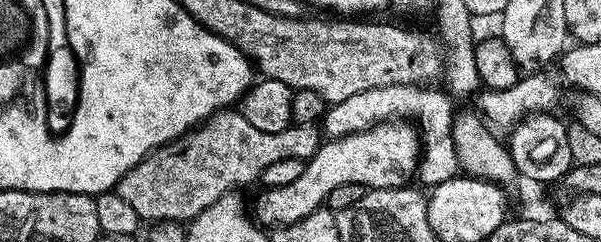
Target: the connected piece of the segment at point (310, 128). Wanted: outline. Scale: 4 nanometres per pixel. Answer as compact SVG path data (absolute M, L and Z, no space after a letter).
M242 110L216 111L204 123L200 123L180 139L150 151L137 166L129 169L129 173L119 178L117 193L128 205L137 209L140 220L190 221L205 209L209 209L209 205L216 203L221 196L230 195L236 189L243 189L239 187L253 182L254 179L255 182L262 180L265 169L269 169L269 165L274 165L277 161L285 161L285 157L297 157L304 161L312 159L317 153L320 142L320 128L313 123L297 123L281 133L261 133L261 129L253 129L253 125L245 121Z

